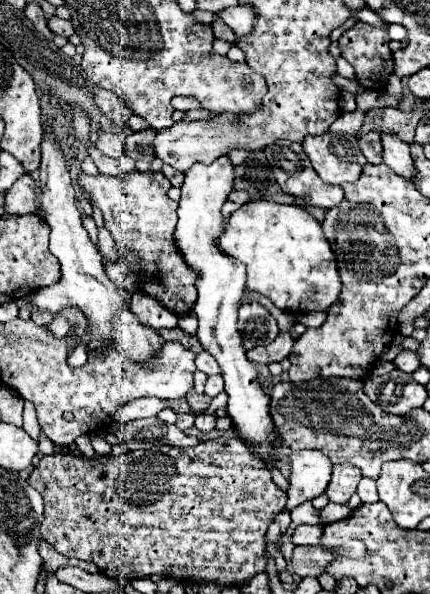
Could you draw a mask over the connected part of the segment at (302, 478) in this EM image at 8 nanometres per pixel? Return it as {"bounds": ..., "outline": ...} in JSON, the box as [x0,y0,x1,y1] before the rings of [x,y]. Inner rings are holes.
{"bounds":[286,449,332,511],"outline":[[[302,449],[290,453],[290,485],[286,509],[292,511],[306,499],[314,499],[326,491],[330,481],[332,463],[322,451]]]}

